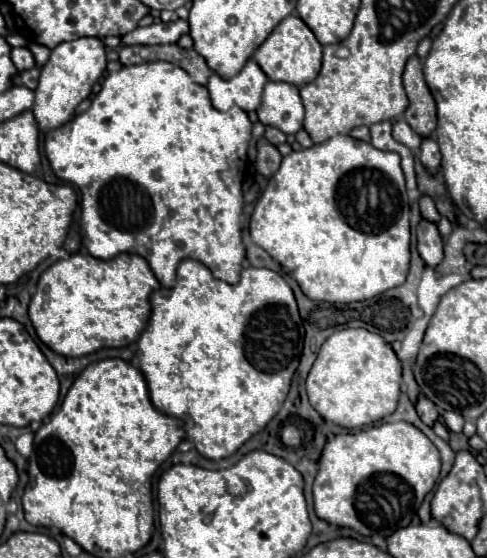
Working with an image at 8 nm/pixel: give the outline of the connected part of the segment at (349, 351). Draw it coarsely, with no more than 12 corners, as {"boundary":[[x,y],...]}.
{"boundary":[[365,328],[329,336],[307,376],[311,406],[343,428],[391,416],[393,348]]}

